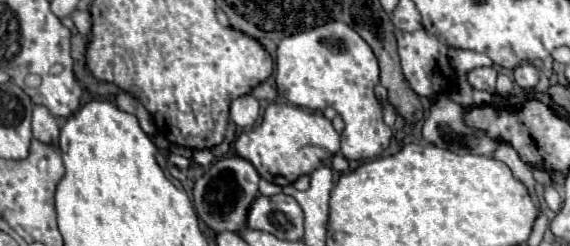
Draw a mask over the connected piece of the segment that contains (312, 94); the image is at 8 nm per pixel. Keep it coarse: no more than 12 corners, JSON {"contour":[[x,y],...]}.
{"contour":[[345,22],[277,48],[277,88],[295,106],[335,108],[341,154],[391,142],[375,98],[379,65]]}

